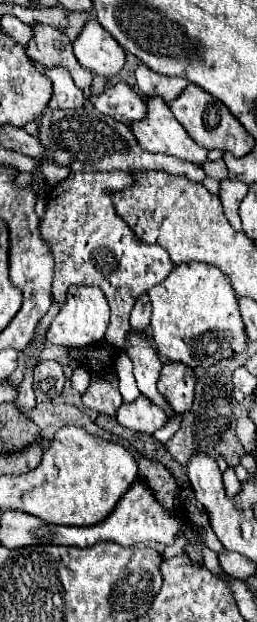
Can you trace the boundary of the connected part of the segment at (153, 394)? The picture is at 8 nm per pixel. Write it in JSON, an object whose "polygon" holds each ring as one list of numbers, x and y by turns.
{"polygon":[[137,332,133,338,131,338,131,344,125,346,125,352,129,354,129,358,133,360,135,368,133,368,133,374,135,374,135,380,137,380,137,388,139,392,149,398,155,406,163,408,169,416,169,420,173,420,175,412,173,408,169,408,169,404,165,404,163,396,159,394,157,390,157,380,159,380,159,372,163,368,163,362,159,360,157,352,151,348,151,344,147,342,145,338,145,332]]}

